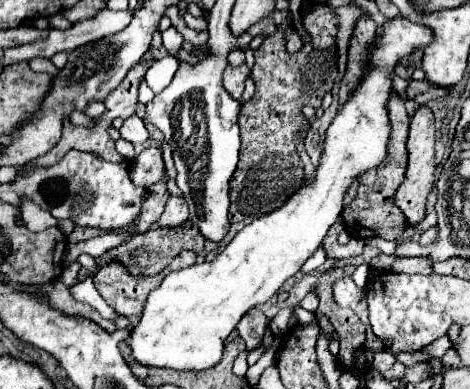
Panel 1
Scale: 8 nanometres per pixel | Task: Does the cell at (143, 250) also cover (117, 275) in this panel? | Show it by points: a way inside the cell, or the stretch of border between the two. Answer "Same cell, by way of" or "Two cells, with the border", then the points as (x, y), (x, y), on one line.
Two cells, with the border (96, 273), (104, 265), (110, 264), (112, 262), (122, 264), (127, 269), (127, 272), (131, 273), (133, 276), (151, 277), (161, 272)

